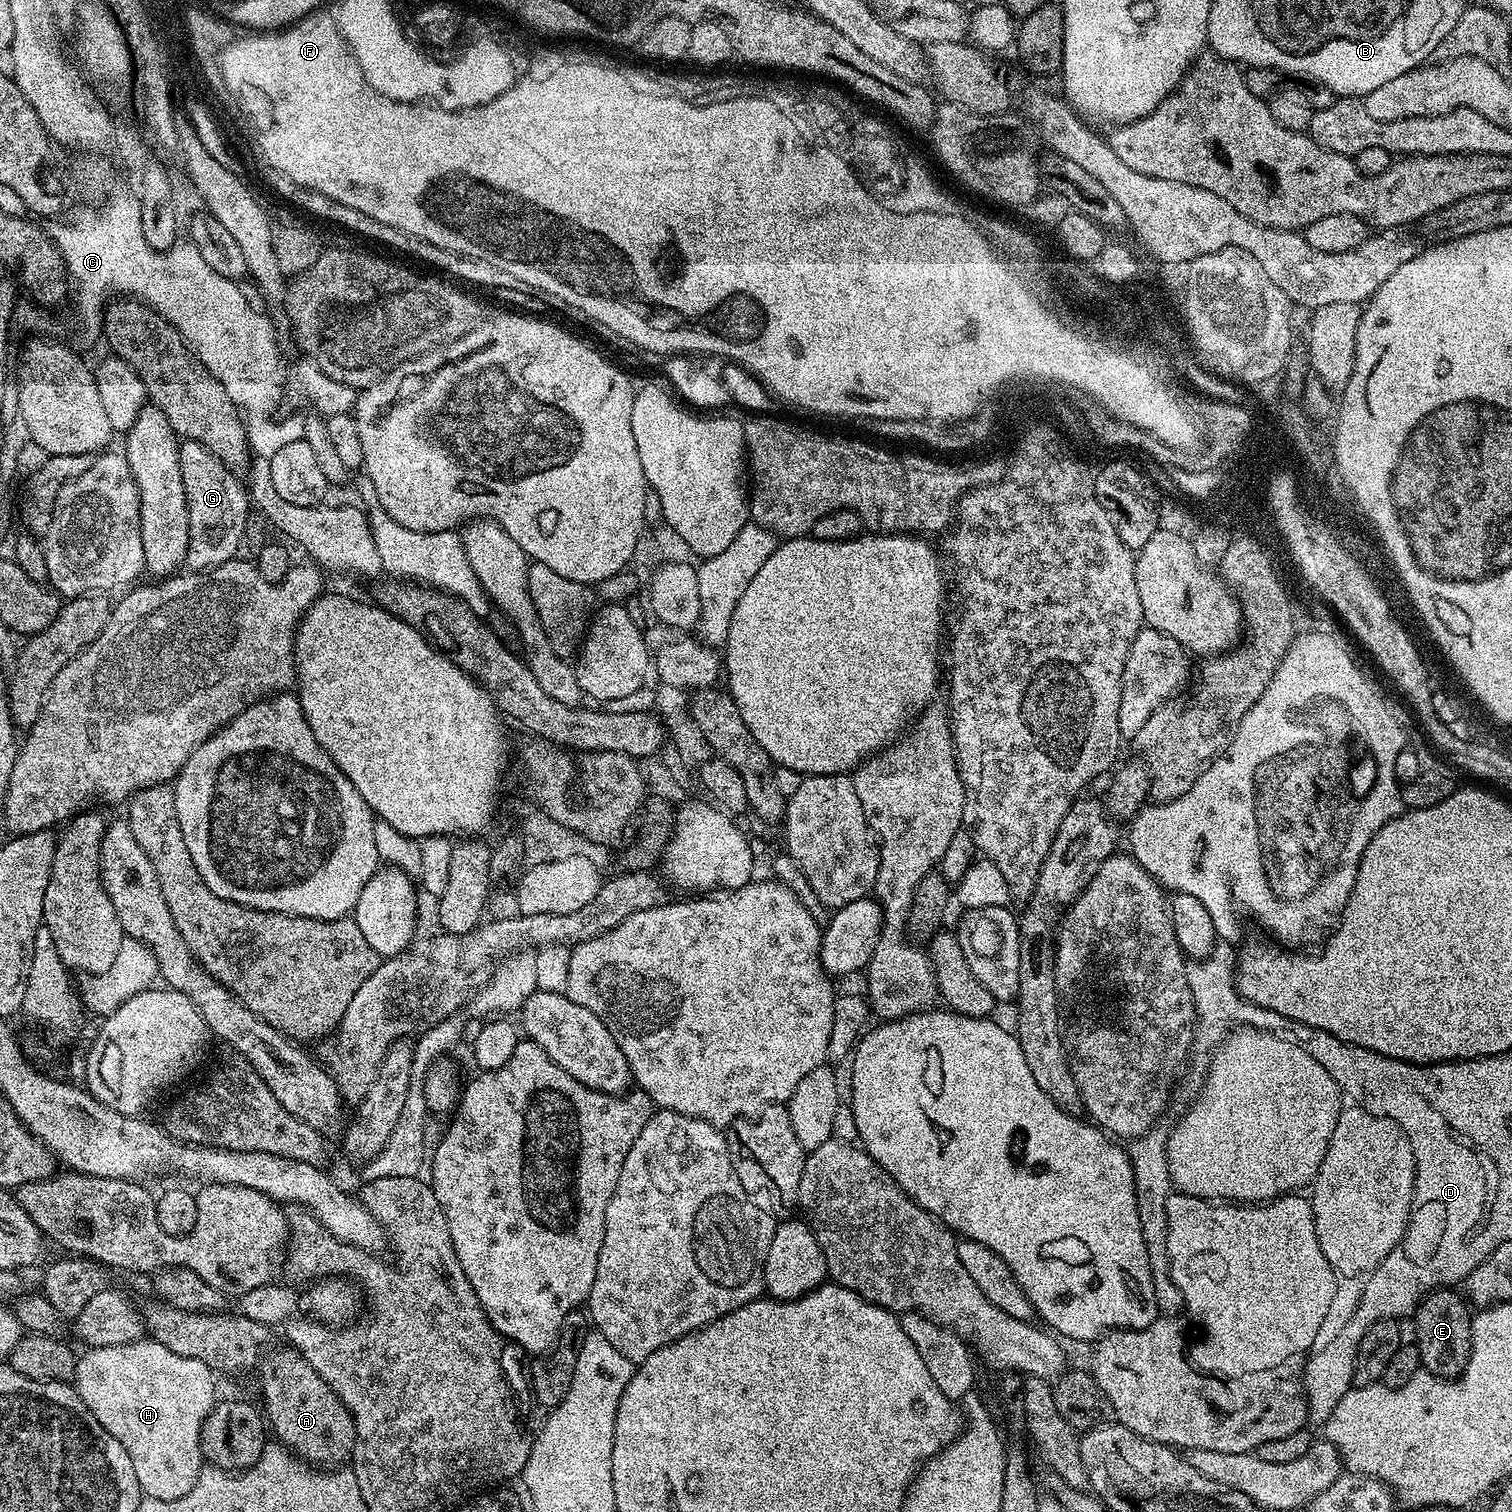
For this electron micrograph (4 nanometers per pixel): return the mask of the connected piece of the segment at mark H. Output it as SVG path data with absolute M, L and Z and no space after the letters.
M141 1338L122 1346L88 1348L85 1353L76 1361L75 1390L82 1402L86 1402L86 1410L90 1410L90 1414L94 1414L100 1425L118 1438L130 1454L130 1462L134 1462L134 1478L138 1478L141 1493L159 1500L182 1498L182 1494L198 1482L200 1469L206 1464L200 1449L202 1424L218 1400L217 1377L212 1369L198 1362L198 1358L182 1358L182 1354L174 1354L174 1350L151 1338Z

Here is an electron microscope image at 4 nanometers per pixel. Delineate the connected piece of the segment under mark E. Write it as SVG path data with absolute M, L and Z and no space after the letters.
M1451 1287L1433 1288L1416 1308L1414 1315L1411 1317L1410 1323L1416 1327L1416 1337L1414 1343L1420 1349L1420 1362L1427 1371L1432 1372L1435 1376L1443 1376L1445 1378L1455 1378L1464 1371L1464 1367L1468 1365L1468 1355L1472 1352L1472 1317L1469 1305L1466 1303L1465 1297L1459 1291L1453 1290Z

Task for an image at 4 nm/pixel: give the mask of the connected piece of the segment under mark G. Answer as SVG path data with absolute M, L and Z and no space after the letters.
M184 440L180 445L182 486L186 486L186 506L190 518L187 567L192 570L213 568L237 559L244 531L248 528L249 489L245 481L227 468L202 442Z

